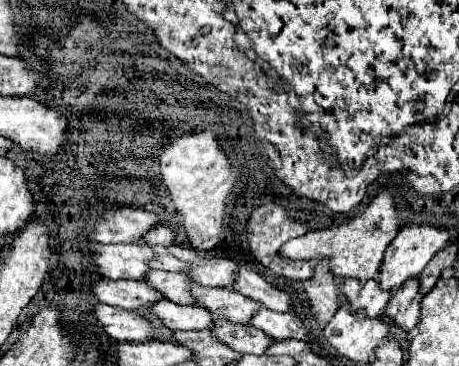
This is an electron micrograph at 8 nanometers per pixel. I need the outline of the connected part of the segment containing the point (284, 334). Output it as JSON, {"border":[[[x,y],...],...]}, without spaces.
{"border":[[[260,308],[250,318],[250,326],[262,330],[266,336],[274,340],[286,340],[286,338],[306,340],[306,326],[294,314],[282,314],[282,312]]]}

